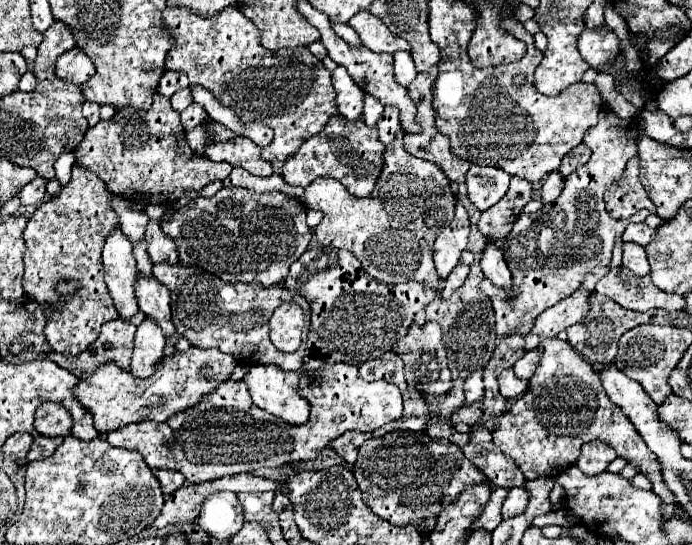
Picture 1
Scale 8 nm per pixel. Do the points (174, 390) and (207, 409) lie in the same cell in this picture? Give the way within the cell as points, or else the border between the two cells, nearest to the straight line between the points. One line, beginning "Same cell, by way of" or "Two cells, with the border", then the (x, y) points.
Two cells, with the border (109, 435), (109, 433), (125, 425), (141, 423), (141, 421), (168, 421), (177, 413), (193, 408), (207, 395), (213, 393), (223, 381), (233, 377)

